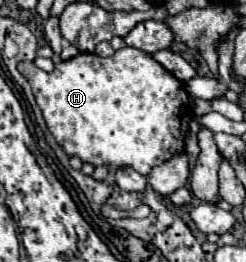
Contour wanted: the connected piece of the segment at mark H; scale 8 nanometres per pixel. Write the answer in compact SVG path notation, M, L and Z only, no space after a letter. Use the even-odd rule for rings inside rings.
M122 47L106 59L80 53L58 63L52 73L38 69L30 61L18 63L18 69L30 81L50 133L68 155L76 155L94 167L106 163L110 173L128 165L148 175L152 167L184 149L188 123L194 117L192 97L186 93L184 83L146 51Z

